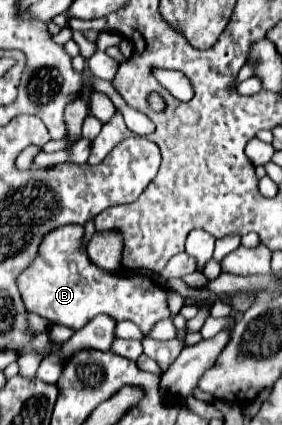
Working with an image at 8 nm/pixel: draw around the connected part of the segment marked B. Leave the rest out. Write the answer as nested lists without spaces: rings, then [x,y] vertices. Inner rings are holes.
[[[65,225],[45,235],[37,259],[17,279],[29,313],[37,313],[51,323],[61,323],[71,329],[81,329],[95,315],[105,313],[115,321],[133,321],[143,335],[147,335],[157,321],[171,315],[167,305],[169,291],[165,287],[151,281],[147,275],[125,277],[101,271],[101,267],[87,257],[87,251],[81,251],[83,235],[85,229],[81,225]]]

